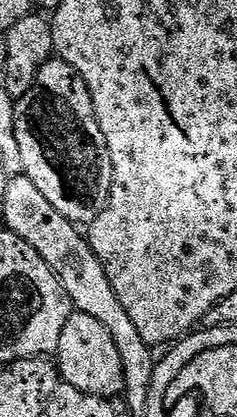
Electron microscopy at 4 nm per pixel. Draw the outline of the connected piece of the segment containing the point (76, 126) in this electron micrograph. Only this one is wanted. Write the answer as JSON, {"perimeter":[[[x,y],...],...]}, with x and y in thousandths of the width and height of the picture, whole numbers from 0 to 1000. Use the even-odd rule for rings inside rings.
{"perimeter":[[[249,137],[207,141],[152,187],[152,201],[68,249],[76,384],[93,417],[143,434],[177,472],[325,540],[384,537],[456,489],[473,398],[405,288],[388,235],[346,185]]]}

